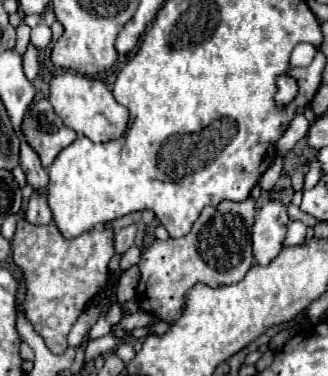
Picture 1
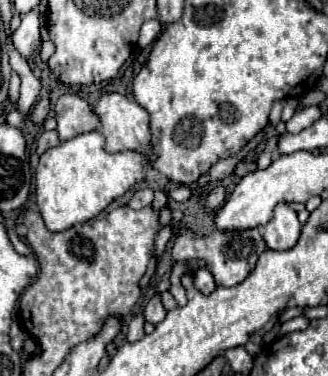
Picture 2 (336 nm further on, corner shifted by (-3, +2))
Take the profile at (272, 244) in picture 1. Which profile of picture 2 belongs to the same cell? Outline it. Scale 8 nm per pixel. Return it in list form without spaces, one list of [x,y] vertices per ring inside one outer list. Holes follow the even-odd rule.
[[[278,204],[274,218],[262,226],[262,236],[270,250],[290,250],[300,238],[300,222],[288,204]]]

